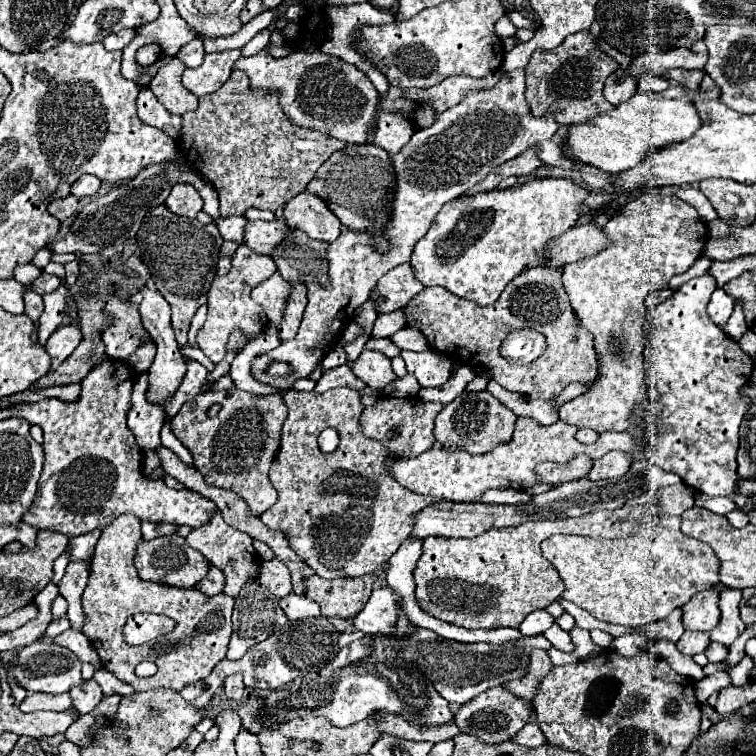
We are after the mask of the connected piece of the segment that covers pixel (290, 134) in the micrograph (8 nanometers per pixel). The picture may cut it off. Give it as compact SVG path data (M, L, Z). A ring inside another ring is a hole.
M232 71L230 79L212 95L198 99L198 111L182 117L180 157L190 169L206 177L220 197L220 215L214 219L226 241L242 243L246 209L276 211L306 189L316 169L346 143L320 131L290 123L274 91L250 89L243 71Z

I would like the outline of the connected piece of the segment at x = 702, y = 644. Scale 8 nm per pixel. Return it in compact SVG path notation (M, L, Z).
M684 631L684 635L678 639L676 647L684 655L696 655L702 653L710 643L710 635L704 631Z

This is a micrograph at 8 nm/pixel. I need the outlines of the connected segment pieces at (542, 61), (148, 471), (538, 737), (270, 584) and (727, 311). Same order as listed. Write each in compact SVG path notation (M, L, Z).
M582 31L566 37L560 47L552 51L532 53L526 65L526 101L532 115L552 115L558 125L582 123L598 113L614 109L602 95L604 81L618 69L618 63L594 45L594 33Z
M144 451L142 455L142 475L148 479L156 469L160 469L160 457L154 451Z
M532 719L526 727L522 727L522 729L518 731L518 735L514 737L514 741L516 741L518 745L524 745L524 747L540 747L540 745L546 743L546 737L544 737L544 733L540 731L538 723Z
M270 559L270 561L262 563L262 571L260 571L258 581L264 587L268 587L276 597L286 597L292 591L288 567L278 559Z
M716 289L716 293L712 295L710 303L708 303L708 313L710 313L710 319L718 325L718 327L724 327L726 321L730 319L734 311L734 301L732 297L728 297L724 293L724 289Z

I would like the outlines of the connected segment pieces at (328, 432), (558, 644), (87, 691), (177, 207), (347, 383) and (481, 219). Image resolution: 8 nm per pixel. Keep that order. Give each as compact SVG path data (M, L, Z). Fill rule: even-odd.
M328 428L320 435L320 449L322 453L330 453L338 447L338 433L335 429Z
M556 623L544 633L544 637L552 643L554 649L558 651L564 651L564 653L572 653L574 651L574 643L570 639L570 633L568 631L562 631Z
M93 678L86 680L82 686L73 687L70 690L70 695L72 695L72 701L74 701L74 709L80 715L92 713L94 707L104 697L101 687Z
M174 187L164 205L174 215L196 217L196 213L202 209L202 199L194 187Z
M342 365L342 367L336 367L336 369L330 369L330 373L324 373L320 377L320 381L316 383L316 389L314 393L324 393L328 389L334 389L334 387L350 387L350 389L358 389L362 391L366 385L364 381L360 381L352 369L348 365Z
M534 179L520 187L504 189L504 191L486 191L478 193L474 197L460 197L450 203L446 203L438 215L434 217L434 223L430 225L428 233L416 243L410 265L418 281L422 281L424 287L444 287L450 293L470 299L478 305L490 305L494 303L502 289L522 271L534 267L534 261L538 261L538 249L550 239L562 235L566 229L570 229L580 213L582 203L588 197L588 191L574 181L568 179Z

